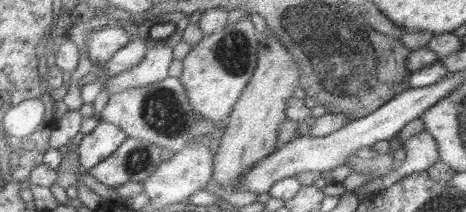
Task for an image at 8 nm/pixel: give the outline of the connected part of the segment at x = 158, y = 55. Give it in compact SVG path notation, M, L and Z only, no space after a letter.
M162 41L154 48L149 48L149 53L139 65L115 77L108 77L105 80L105 87L110 97L113 97L125 90L165 81L171 75L173 61L175 61L174 47Z

